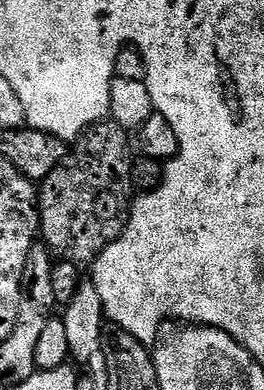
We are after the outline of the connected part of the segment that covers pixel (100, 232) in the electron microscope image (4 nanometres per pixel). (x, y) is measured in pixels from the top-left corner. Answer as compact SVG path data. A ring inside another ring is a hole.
M100 120L74 141L67 159L38 185L41 238L56 261L68 260L80 266L94 265L95 259L125 230L137 195L131 177L131 140L129 133L114 120Z

